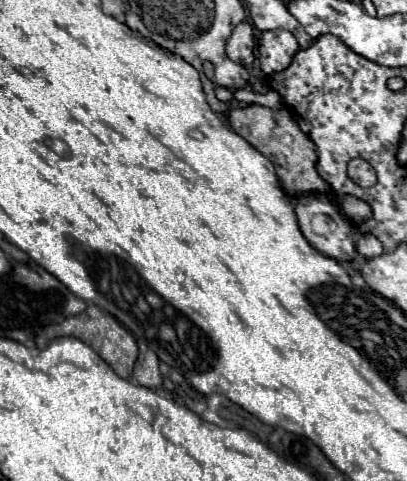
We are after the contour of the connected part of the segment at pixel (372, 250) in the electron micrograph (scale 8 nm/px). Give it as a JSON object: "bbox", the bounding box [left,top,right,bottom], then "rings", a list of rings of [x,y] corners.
{"bbox":[357,233,383,259],"rings":[[[363,233],[359,239],[357,239],[357,251],[363,255],[363,257],[367,257],[367,259],[371,259],[371,257],[377,257],[377,255],[381,255],[383,253],[383,245],[381,245],[381,241],[375,237],[375,235],[371,235],[371,233]]]}

